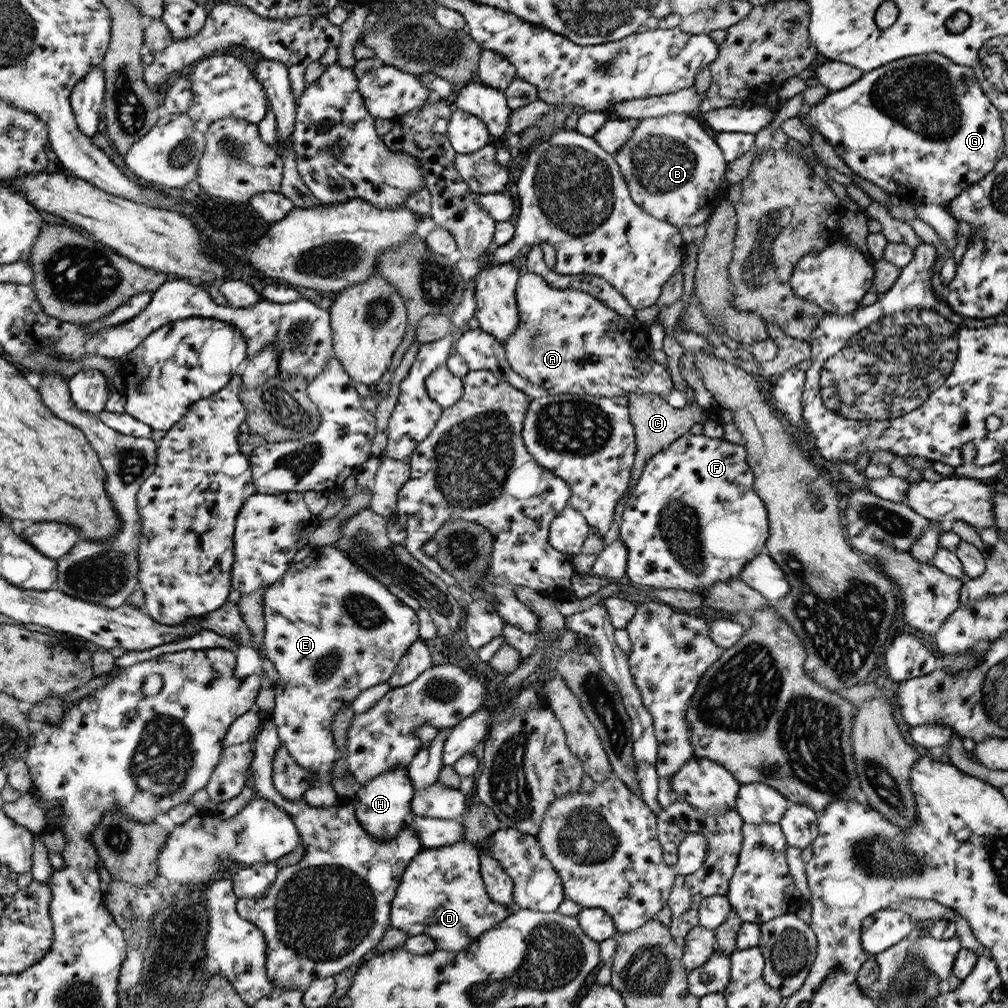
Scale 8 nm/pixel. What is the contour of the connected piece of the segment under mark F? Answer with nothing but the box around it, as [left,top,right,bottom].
[619,434,769,596]

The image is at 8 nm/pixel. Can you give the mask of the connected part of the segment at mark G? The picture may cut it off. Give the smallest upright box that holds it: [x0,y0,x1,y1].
[795,52,1005,206]

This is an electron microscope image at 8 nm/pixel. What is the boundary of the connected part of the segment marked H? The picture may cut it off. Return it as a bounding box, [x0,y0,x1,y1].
[349,765,414,841]

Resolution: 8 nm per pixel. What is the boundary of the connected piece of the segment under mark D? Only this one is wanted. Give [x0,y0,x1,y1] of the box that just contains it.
[391,839,515,953]

